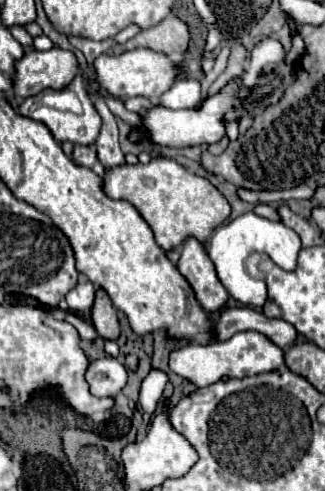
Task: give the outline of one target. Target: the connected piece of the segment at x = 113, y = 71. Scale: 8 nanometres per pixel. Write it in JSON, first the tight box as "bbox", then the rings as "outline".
{"bbox":[94,47,180,103],"outline":[[[146,47],[126,51],[122,55],[100,55],[96,59],[94,67],[96,67],[100,87],[106,89],[110,95],[120,97],[120,99],[142,95],[142,97],[150,99],[152,103],[158,103],[160,95],[164,91],[168,91],[178,81],[178,73],[180,73],[178,61],[172,61],[164,53],[152,51],[152,49],[146,49]]]}

